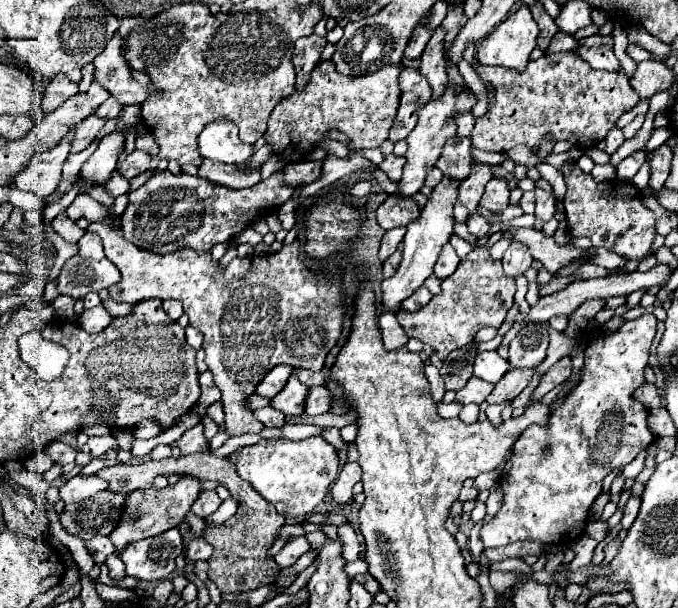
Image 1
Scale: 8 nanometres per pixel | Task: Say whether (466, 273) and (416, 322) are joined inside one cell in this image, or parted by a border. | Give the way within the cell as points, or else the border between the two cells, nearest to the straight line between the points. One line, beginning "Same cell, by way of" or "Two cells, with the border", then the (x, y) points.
Same cell, by way of (443, 301)

